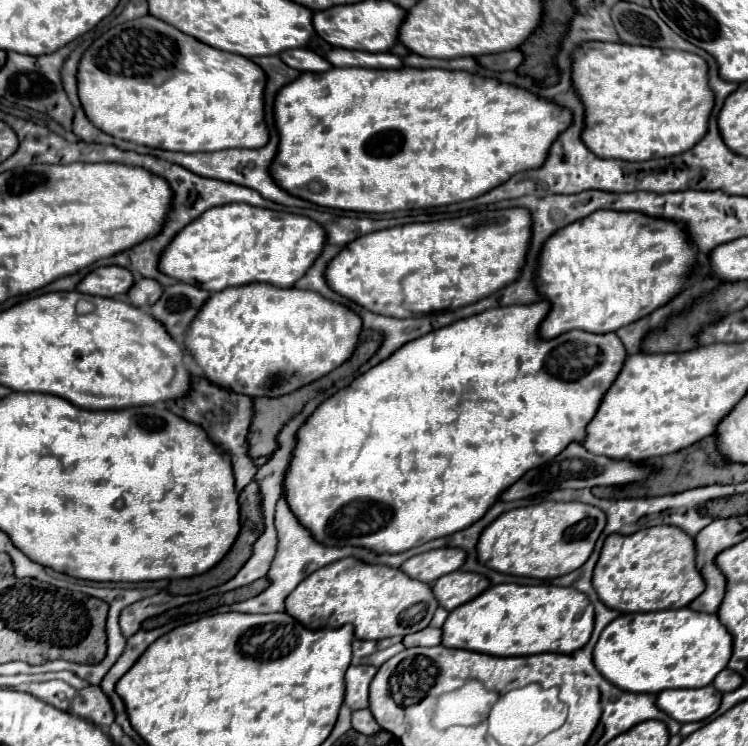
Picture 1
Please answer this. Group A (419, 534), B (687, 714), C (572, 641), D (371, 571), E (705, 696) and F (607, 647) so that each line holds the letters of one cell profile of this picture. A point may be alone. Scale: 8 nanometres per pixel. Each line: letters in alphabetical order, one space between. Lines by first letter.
A
B E
C
D
F

